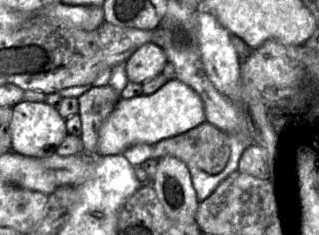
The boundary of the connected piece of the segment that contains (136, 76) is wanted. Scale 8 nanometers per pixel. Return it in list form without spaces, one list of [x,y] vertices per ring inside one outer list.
[[[146,43],[127,59],[122,74],[128,82],[142,84],[161,75],[167,64],[164,50],[155,43]]]

